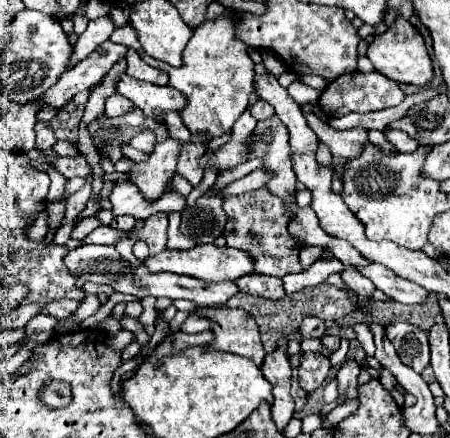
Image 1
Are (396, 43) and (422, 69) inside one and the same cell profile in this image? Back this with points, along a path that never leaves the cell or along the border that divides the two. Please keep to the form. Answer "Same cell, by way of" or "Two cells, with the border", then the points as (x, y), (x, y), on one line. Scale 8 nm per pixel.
Same cell, by way of (407, 59)

